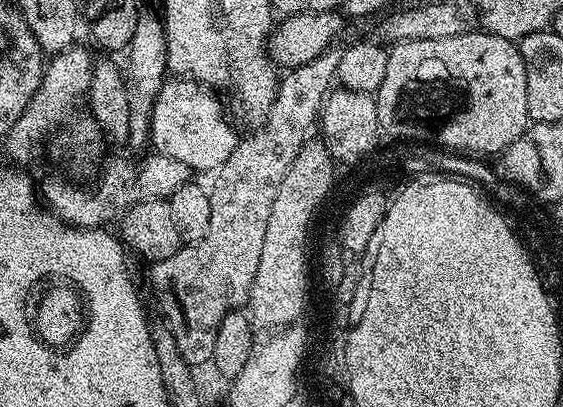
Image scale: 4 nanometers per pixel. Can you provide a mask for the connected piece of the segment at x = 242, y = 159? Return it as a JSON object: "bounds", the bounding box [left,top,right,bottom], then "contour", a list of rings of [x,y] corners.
{"bounds":[161,47,340,367],"contour":[[[332,47],[317,59],[296,69],[288,69],[279,78],[279,89],[275,102],[263,124],[249,137],[240,140],[233,155],[225,159],[220,169],[214,170],[215,182],[209,185],[209,231],[205,239],[184,244],[169,259],[161,262],[163,269],[163,321],[170,329],[180,354],[188,365],[198,367],[207,365],[213,355],[213,343],[217,339],[217,327],[227,313],[242,310],[251,297],[253,279],[257,275],[257,262],[261,259],[261,247],[265,243],[265,227],[269,224],[269,211],[273,211],[273,199],[281,179],[289,171],[300,149],[307,144],[311,125],[316,124],[317,114],[322,110],[329,90],[336,80],[335,72],[339,62],[340,50]]]}

